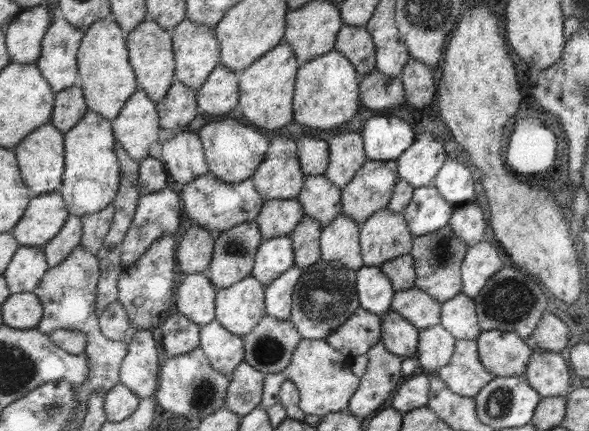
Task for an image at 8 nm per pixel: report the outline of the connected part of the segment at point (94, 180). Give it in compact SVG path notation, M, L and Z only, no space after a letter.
M92 111L65 133L65 175L58 192L65 198L70 214L82 217L101 212L116 199L122 177L117 142L113 122Z

